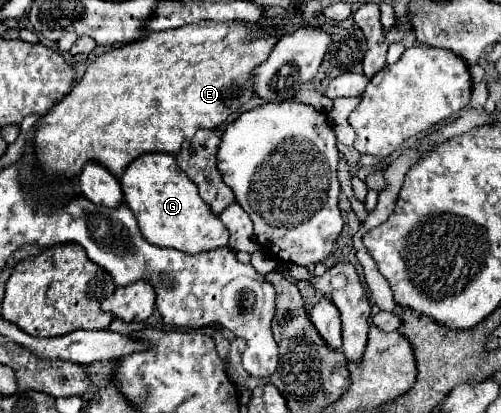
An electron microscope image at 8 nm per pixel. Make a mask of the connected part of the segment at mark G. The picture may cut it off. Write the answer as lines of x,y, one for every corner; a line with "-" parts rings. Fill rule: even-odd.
143,154
121,178
125,204
133,210
147,242
163,248
175,248
185,254
197,254
229,246
229,234
219,216
201,200
197,186
179,170
171,154

